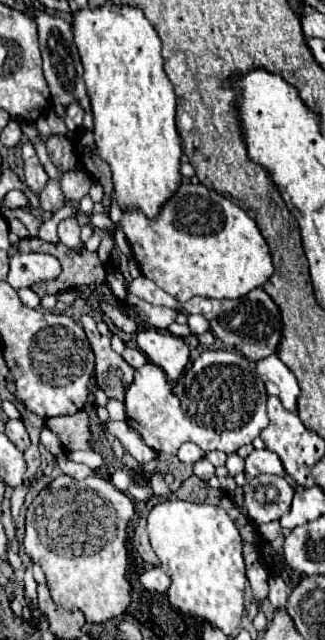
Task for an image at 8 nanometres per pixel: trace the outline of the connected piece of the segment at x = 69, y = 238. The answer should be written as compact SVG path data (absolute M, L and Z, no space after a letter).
M72 217L58 223L58 235L60 235L60 243L64 243L68 249L72 249L76 253L84 247L84 243L80 239L80 225Z

